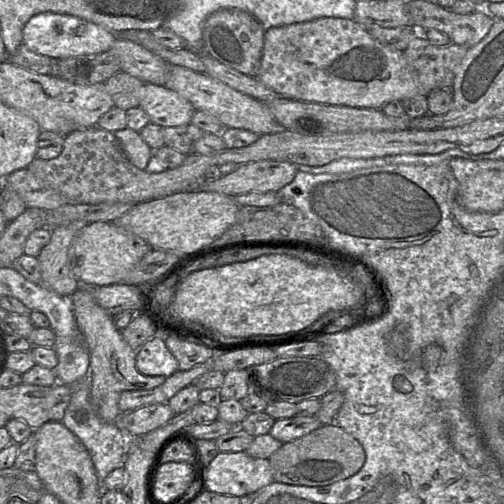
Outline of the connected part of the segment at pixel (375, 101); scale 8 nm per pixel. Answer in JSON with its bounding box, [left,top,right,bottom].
[255,17,428,109]

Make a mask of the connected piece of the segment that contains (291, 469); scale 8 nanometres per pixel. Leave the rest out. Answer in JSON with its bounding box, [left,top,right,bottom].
[269,422,365,487]

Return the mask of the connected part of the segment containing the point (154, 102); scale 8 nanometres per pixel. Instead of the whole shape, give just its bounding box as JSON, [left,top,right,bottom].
[139,83,196,127]

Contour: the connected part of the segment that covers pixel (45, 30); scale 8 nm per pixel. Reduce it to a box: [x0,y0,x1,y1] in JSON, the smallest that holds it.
[23,12,117,59]

